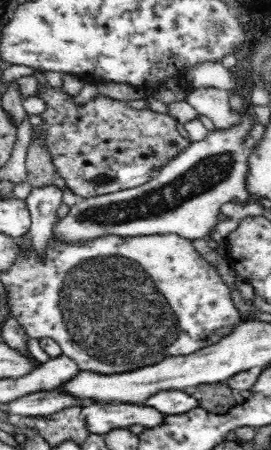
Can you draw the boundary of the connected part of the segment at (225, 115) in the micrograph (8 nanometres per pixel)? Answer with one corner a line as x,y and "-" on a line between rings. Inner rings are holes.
211,86
188,87
190,91
184,98
199,114
210,118
215,128
224,129
234,125
242,113
235,115
229,107
231,91

